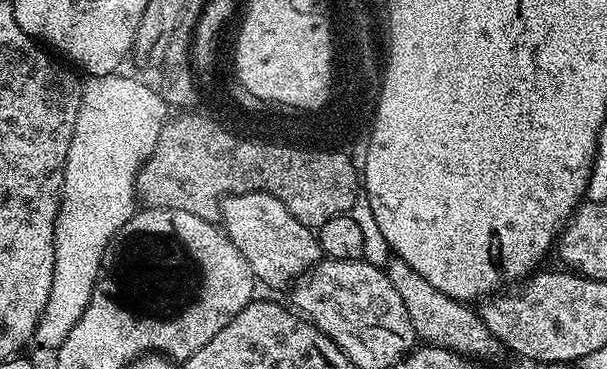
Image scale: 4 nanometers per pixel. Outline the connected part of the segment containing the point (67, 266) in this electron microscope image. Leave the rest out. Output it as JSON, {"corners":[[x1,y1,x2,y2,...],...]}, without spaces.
{"corners":[[124,74,94,75,85,78,82,83,78,121,74,121,74,137,70,137,70,149,66,153,64,188,60,190,60,208,54,225,54,281,50,285,50,297,46,297,46,309,42,309,34,336,35,342,49,349,60,347,70,329,78,325,78,317,86,313,90,293,100,272,100,256,117,229,136,214,136,174,154,149,160,128,170,118,170,106,151,82,135,74]]}

